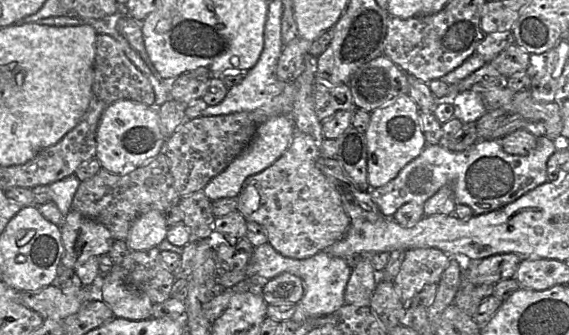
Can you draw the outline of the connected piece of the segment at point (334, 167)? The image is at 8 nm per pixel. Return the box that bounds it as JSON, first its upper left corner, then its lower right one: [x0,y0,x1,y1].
[316,143,384,224]

